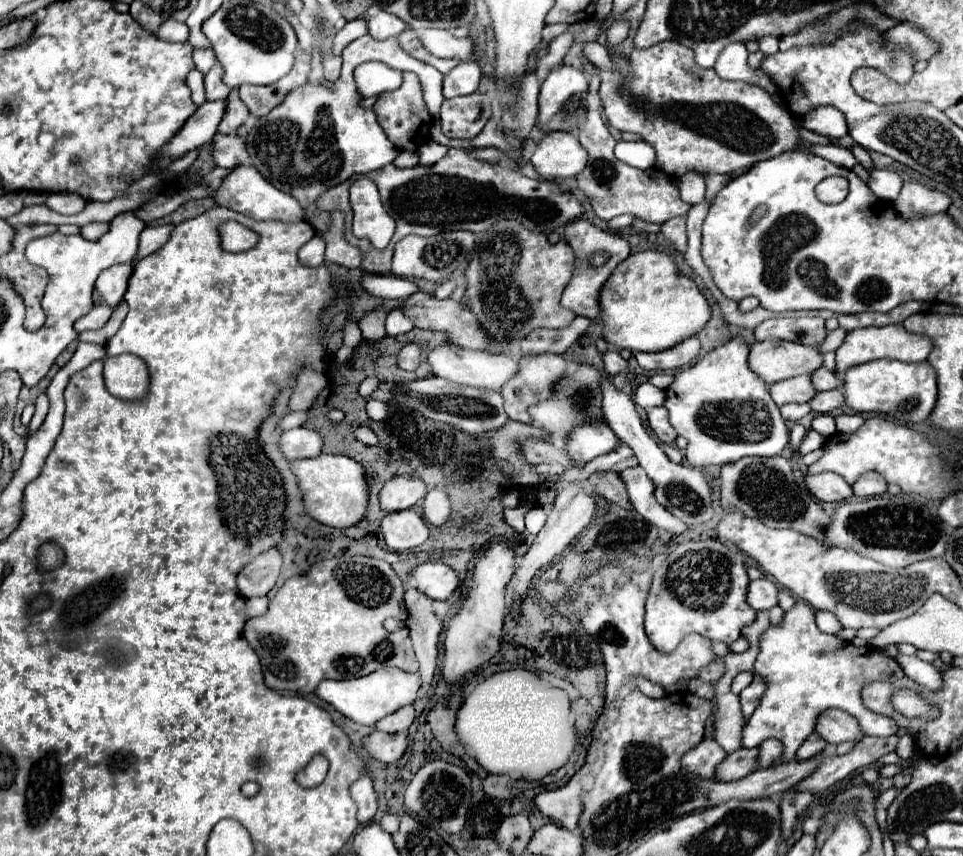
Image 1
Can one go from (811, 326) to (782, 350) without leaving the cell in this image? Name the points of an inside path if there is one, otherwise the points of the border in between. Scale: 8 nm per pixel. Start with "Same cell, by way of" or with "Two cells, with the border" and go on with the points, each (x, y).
Two cells, with the border (756, 340), (763, 341), (769, 338), (776, 338), (777, 340), (791, 341), (794, 343), (801, 343), (802, 345), (818, 348)

